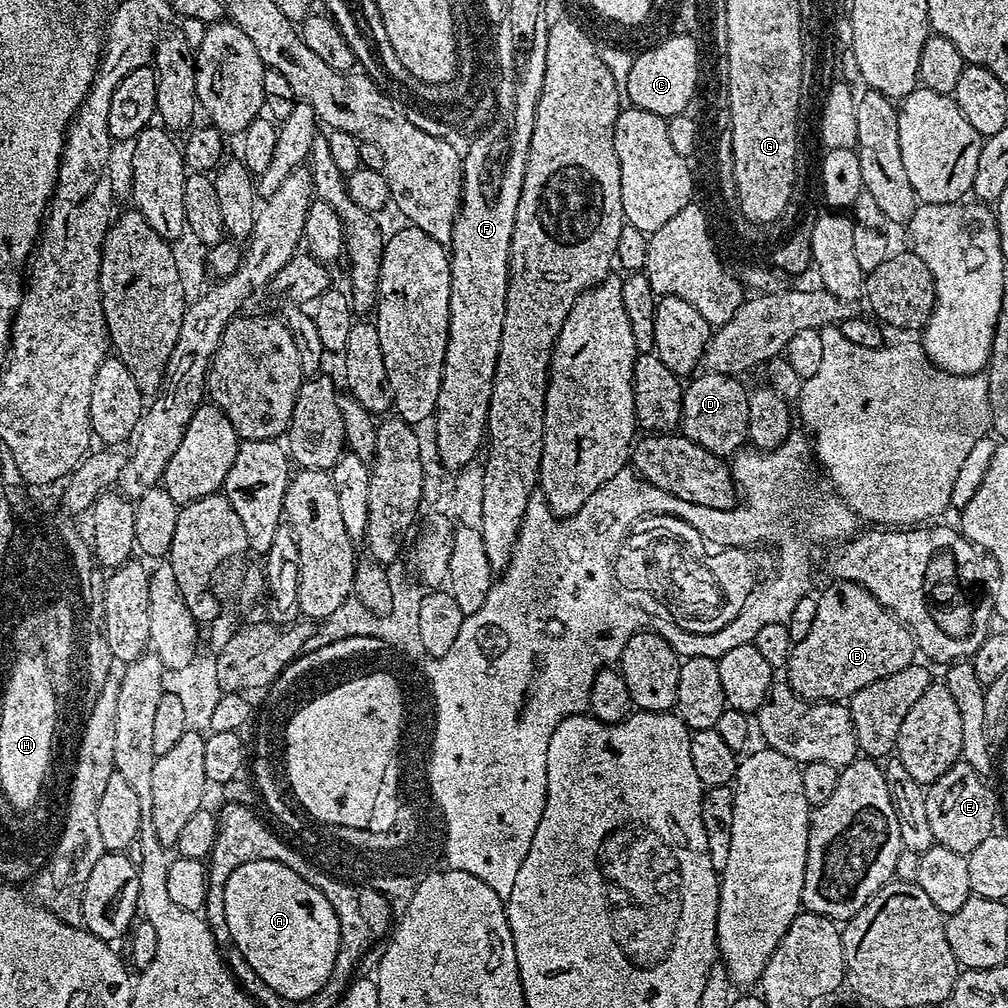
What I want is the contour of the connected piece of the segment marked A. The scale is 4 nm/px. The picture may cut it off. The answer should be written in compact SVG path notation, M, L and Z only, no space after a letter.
M263 860L262 862L246 862L236 864L233 872L227 873L224 880L224 922L226 935L232 939L234 946L246 958L250 970L287 1000L309 1000L314 994L329 987L332 971L336 968L336 959L341 959L340 923L338 914L334 914L334 906L326 902L322 893L310 886L306 878L302 878L290 866L282 866L282 862Z

